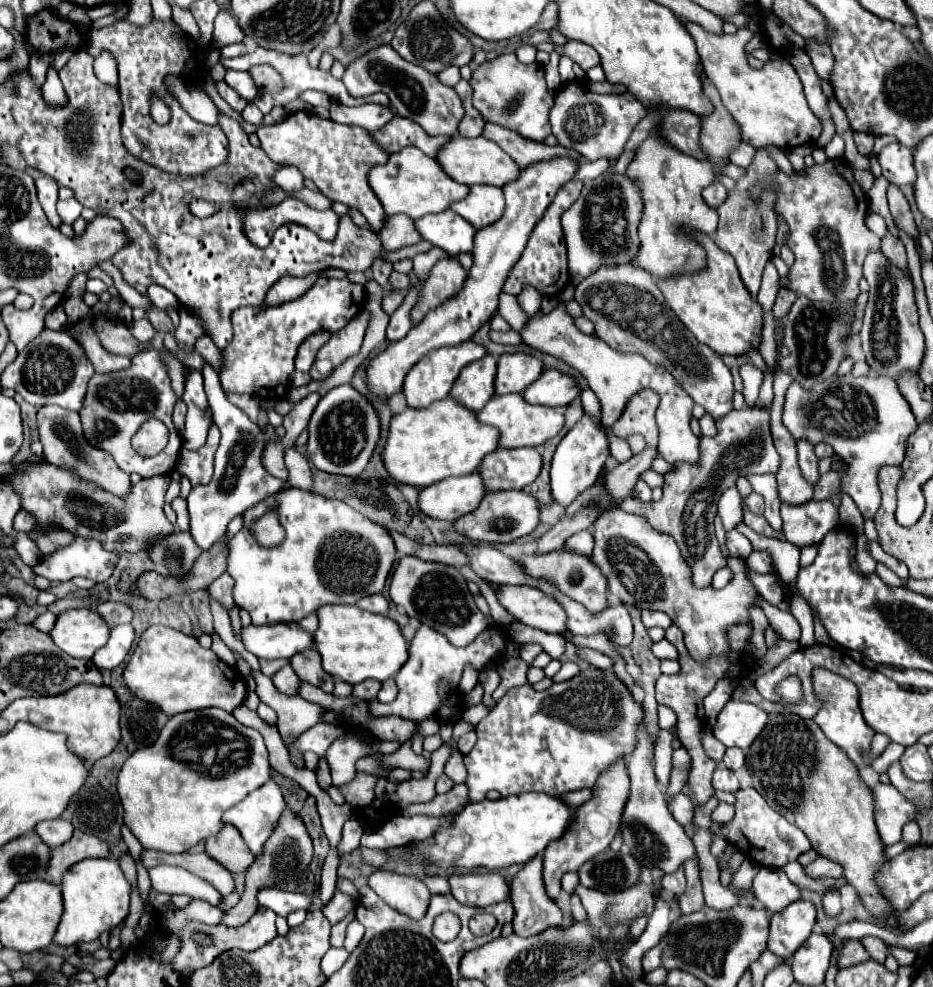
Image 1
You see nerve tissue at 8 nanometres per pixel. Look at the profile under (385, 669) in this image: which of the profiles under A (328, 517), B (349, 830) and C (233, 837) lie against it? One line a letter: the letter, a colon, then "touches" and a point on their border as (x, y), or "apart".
A: touches (334, 604)
B: apart
C: apart

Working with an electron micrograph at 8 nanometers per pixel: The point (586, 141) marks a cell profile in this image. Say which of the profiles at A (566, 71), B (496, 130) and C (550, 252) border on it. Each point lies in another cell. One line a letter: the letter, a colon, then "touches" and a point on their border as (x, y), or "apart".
A: touches (569, 82)
B: touches (571, 149)
C: apart

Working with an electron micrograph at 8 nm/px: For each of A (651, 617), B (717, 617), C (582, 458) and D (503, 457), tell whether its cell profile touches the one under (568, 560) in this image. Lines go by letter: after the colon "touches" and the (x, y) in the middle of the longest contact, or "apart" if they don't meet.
A: apart
B: touches (601, 572)
C: apart
D: apart

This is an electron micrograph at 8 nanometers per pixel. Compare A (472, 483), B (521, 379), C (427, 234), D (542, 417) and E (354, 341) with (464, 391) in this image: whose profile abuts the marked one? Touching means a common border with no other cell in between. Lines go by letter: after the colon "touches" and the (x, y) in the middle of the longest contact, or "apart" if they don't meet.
A: apart
B: touches (494, 377)
C: apart
D: touches (486, 403)
E: apart

